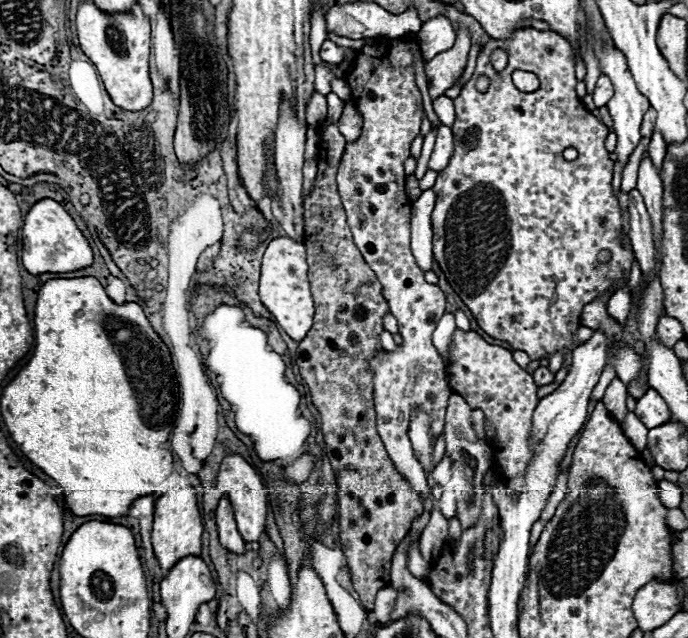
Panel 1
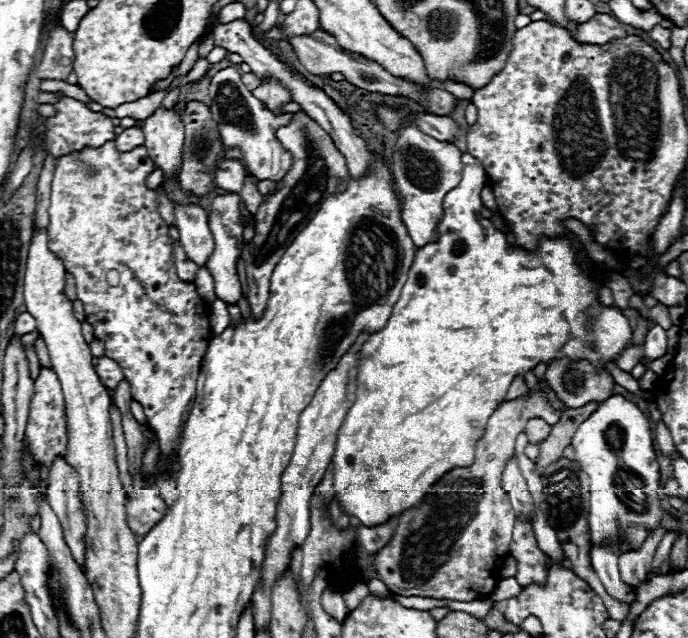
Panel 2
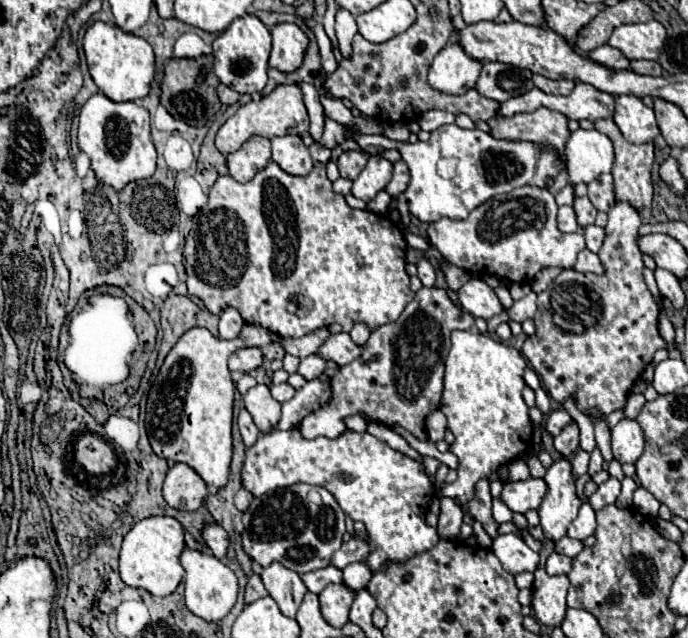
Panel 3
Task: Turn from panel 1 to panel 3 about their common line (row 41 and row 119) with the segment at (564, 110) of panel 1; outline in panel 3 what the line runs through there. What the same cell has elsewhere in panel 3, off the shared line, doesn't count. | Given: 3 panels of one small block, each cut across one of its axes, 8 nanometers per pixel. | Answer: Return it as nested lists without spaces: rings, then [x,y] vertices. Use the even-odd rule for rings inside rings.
[[[538,108],[530,114],[516,114],[510,120],[488,120],[492,136],[506,140],[530,140],[536,144],[554,146],[562,152],[562,140],[570,136],[568,120],[548,108]]]

